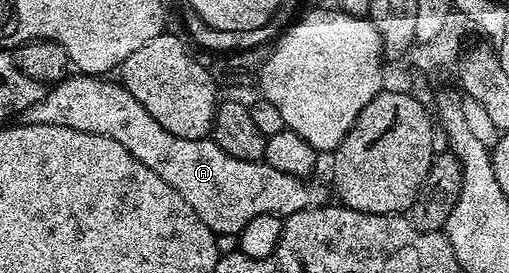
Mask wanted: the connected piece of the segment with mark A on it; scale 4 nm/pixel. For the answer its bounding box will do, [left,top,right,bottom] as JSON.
[22,74,326,237]

